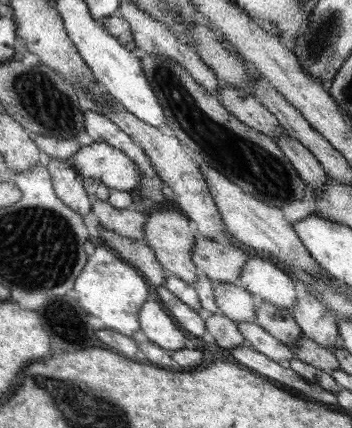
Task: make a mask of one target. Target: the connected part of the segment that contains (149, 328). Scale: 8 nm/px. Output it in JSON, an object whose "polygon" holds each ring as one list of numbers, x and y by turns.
{"polygon":[[145,302,139,312,140,331,150,342,167,351,181,350,185,347,187,336,181,332,177,322,159,302]]}

